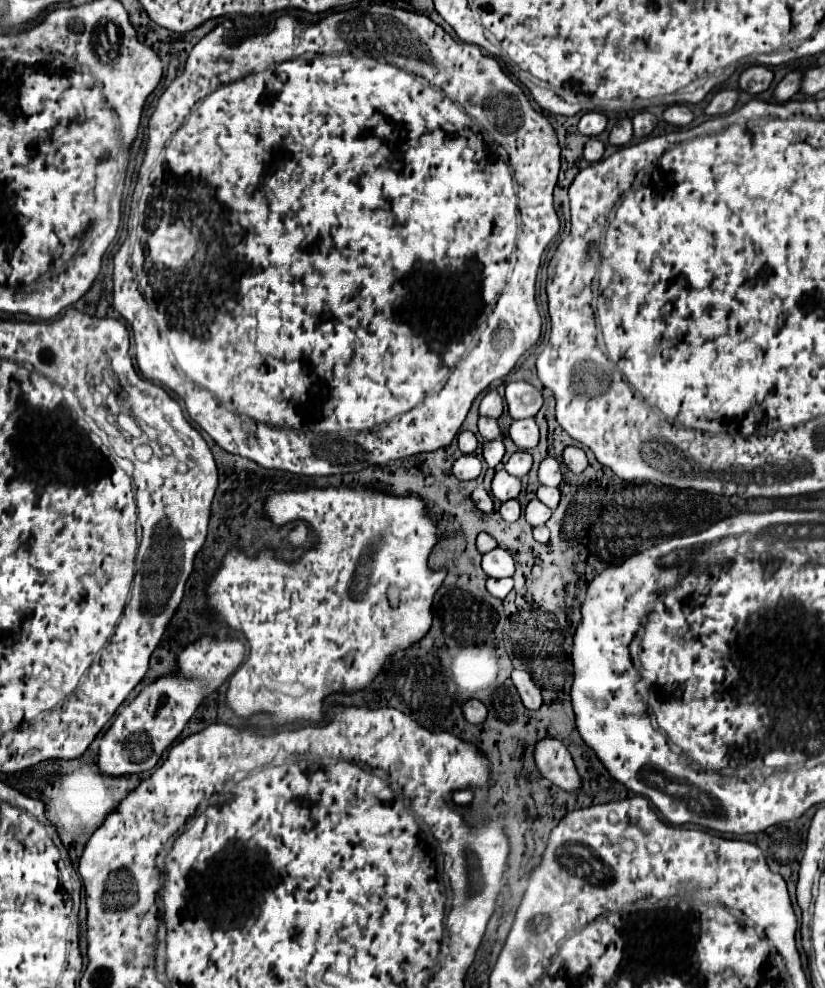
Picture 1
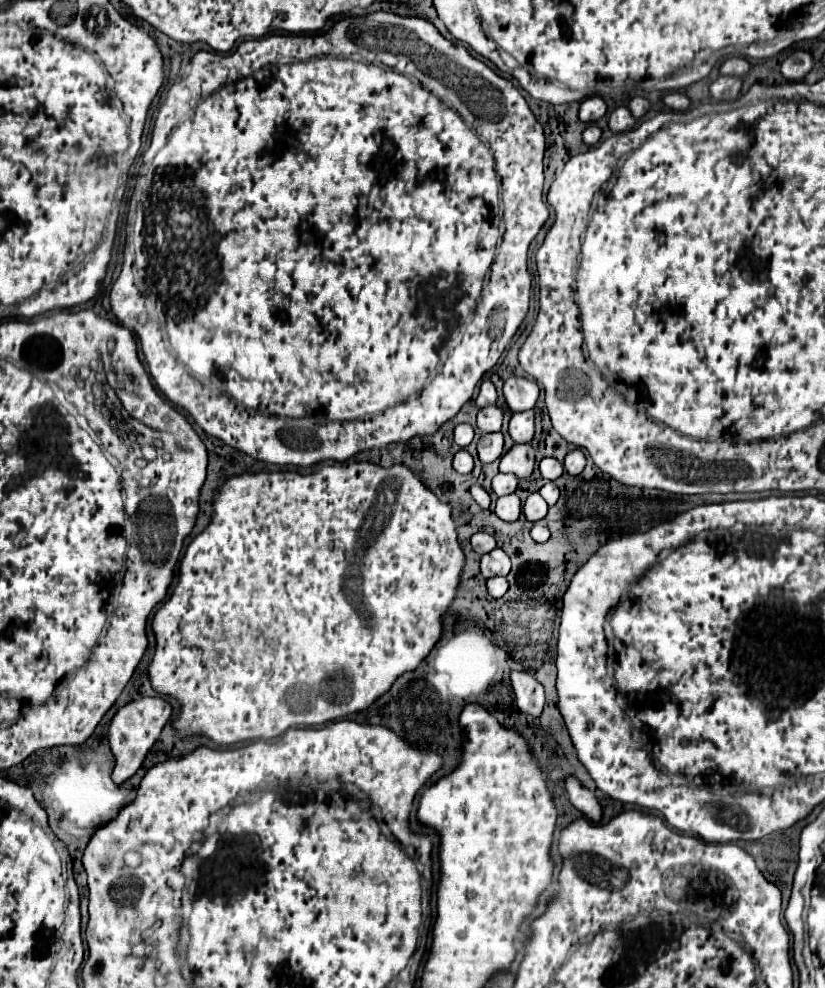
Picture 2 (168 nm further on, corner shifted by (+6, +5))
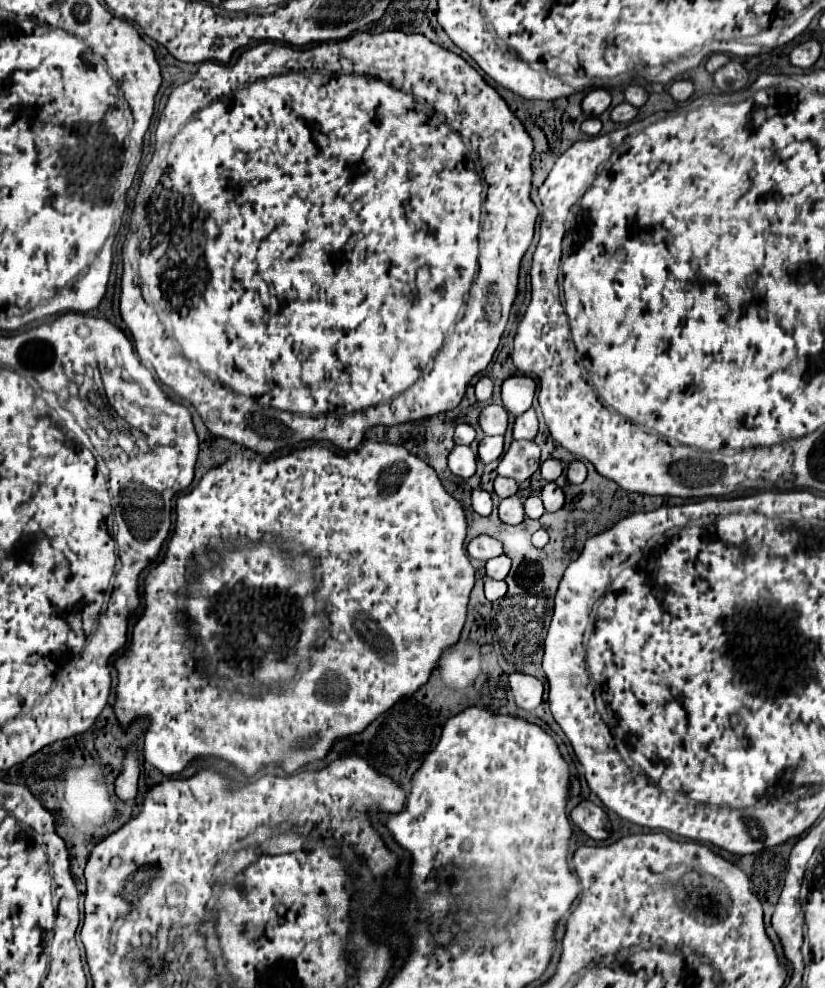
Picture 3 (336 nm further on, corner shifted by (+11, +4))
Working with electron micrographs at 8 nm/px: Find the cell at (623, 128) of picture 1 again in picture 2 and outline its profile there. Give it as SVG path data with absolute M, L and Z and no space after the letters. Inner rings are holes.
M625 106L615 108L615 110L611 112L611 116L609 116L609 128L611 128L613 132L627 132L627 130L631 130L635 124L637 124L637 120L635 120L633 114L629 112L629 108L625 108Z

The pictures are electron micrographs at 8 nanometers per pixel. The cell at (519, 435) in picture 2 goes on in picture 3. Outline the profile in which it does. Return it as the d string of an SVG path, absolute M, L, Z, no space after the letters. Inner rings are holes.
M528 409L514 421L514 439L534 439L536 437L536 413L534 409Z

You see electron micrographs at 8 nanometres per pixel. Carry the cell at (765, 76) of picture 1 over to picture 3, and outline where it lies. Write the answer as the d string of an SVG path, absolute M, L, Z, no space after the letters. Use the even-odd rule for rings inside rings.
M716 53L716 55L712 55L712 57L706 61L706 71L708 71L708 73L714 73L716 69L724 67L724 63L728 63L728 61L730 61L730 57L728 57L728 55Z

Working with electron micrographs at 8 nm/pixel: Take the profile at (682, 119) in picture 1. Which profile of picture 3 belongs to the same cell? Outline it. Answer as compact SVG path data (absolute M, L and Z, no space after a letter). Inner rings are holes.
M674 81L672 83L672 87L670 87L670 97L674 99L674 101L686 101L690 95L692 95L692 91L694 91L694 87L692 87L692 83L690 81Z

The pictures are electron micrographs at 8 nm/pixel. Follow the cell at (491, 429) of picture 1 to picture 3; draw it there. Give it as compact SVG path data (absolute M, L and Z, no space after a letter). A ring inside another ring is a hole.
M490 403L482 409L478 423L480 423L480 429L484 431L484 435L504 435L506 427L508 427L508 413L502 405Z

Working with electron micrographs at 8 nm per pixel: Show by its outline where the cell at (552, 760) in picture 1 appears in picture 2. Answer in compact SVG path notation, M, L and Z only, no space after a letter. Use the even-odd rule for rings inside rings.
M573 776L567 778L565 788L567 788L567 794L569 794L571 804L573 804L587 820L599 824L601 818L603 818L603 808L601 808L601 804L599 804L597 796L595 796L593 792L589 792L585 786L581 786L581 784L577 782L577 778L573 778Z

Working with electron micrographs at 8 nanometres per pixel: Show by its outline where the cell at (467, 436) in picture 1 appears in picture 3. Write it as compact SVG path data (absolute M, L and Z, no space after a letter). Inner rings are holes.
M460 423L454 431L454 443L456 445L470 445L474 441L474 437L476 437L476 431L468 423Z

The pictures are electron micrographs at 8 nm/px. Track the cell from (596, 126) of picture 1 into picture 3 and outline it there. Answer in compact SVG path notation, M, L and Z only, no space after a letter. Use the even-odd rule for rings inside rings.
M592 89L584 101L582 101L582 111L590 117L598 117L600 113L604 113L610 105L610 95L604 89Z

